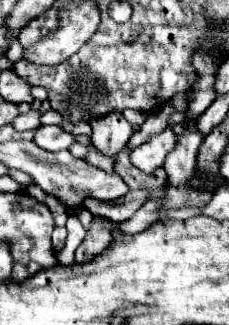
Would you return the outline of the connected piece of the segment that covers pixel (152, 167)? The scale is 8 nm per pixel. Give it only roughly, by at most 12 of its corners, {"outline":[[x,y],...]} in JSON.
{"outline":[[170,129],[152,137],[130,153],[142,173],[162,167],[176,147]]}

